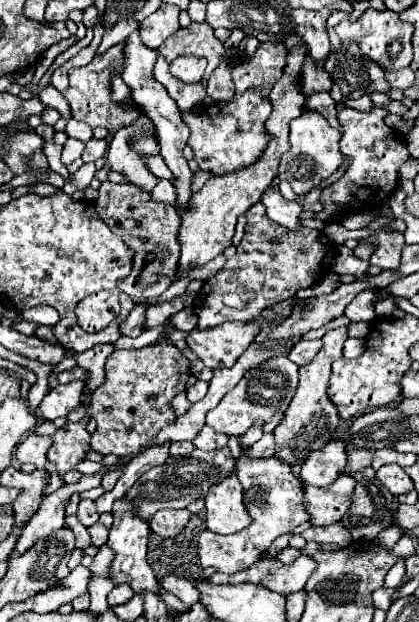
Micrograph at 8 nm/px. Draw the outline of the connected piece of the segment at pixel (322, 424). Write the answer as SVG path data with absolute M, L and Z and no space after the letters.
M338 327L328 331L322 341L324 347L320 349L320 353L312 359L310 365L300 367L300 383L296 389L296 395L286 411L286 417L282 419L282 423L276 427L274 431L274 439L276 439L276 457L288 465L294 465L296 461L306 461L306 457L314 451L324 447L328 441L332 441L338 433L340 427L340 417L336 407L332 405L332 401L328 399L328 381L330 381L330 365L342 357L342 345L346 341L346 327Z

